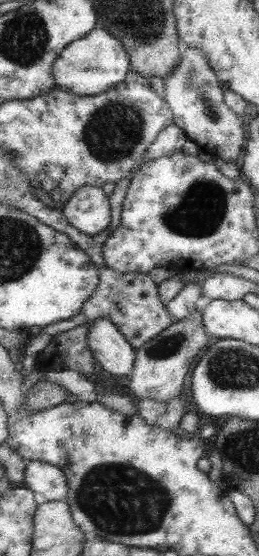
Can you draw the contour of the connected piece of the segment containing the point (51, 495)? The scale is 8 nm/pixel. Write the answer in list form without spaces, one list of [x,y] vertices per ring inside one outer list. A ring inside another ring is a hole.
[[[27,462],[23,488],[31,490],[37,504],[67,502],[67,480],[57,466],[45,462]]]

